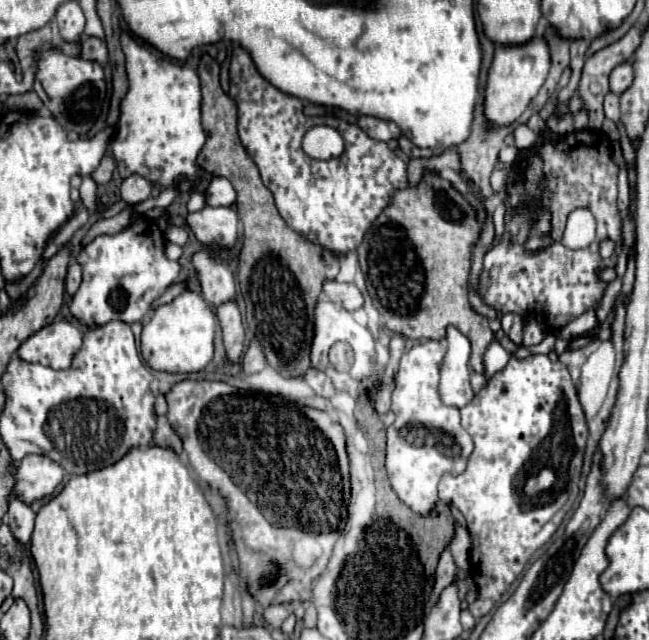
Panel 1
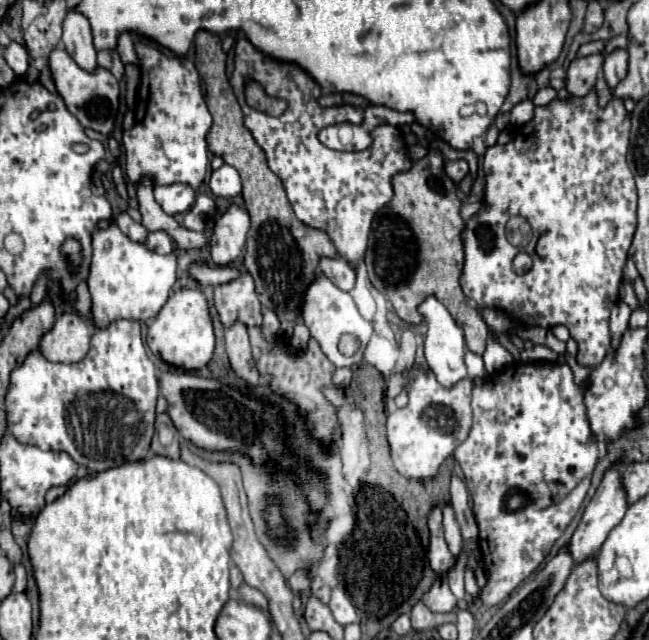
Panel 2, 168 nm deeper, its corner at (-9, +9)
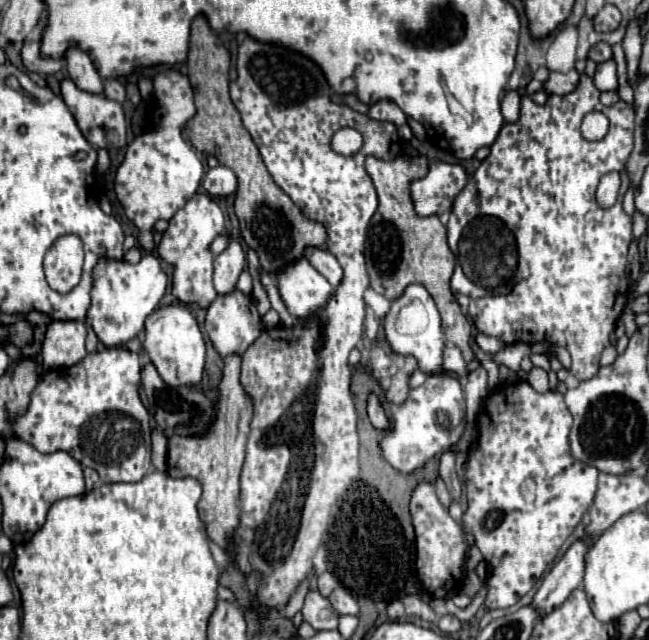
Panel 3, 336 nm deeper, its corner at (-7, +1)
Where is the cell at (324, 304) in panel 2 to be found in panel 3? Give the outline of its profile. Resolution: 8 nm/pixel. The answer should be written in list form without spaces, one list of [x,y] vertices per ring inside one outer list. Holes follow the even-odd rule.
[[[304,256],[278,270],[276,280],[280,298],[286,302],[288,312],[298,320],[314,314],[334,292],[330,282],[314,270]]]

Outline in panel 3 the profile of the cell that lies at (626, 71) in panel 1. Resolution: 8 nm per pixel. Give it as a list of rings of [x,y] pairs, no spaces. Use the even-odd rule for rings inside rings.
[[[608,60],[598,64],[596,74],[594,74],[594,86],[598,90],[616,90],[618,88],[618,80],[616,80],[616,62]]]

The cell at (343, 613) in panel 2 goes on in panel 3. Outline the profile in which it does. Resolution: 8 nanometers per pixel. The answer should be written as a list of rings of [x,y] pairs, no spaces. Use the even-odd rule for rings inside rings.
[[[338,586],[330,594],[330,602],[338,610],[338,614],[354,614],[354,616],[358,614],[358,602],[356,602],[356,598],[344,586]]]

